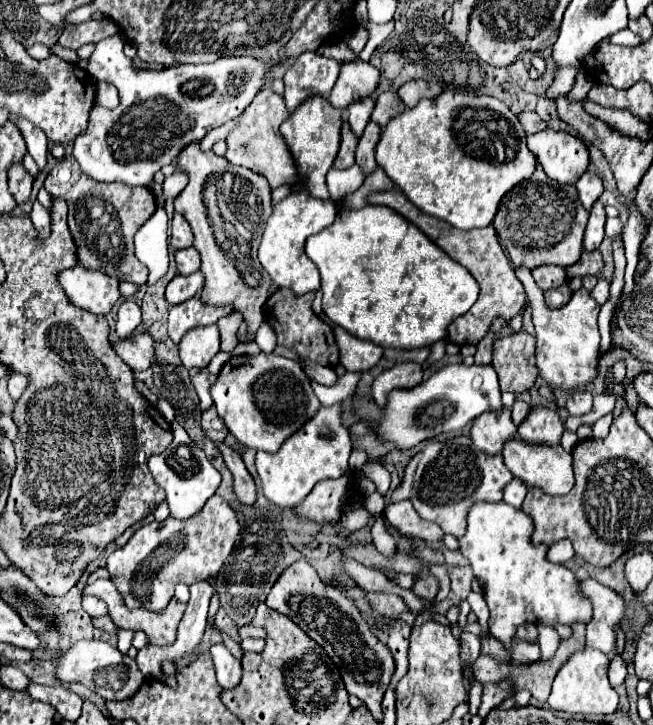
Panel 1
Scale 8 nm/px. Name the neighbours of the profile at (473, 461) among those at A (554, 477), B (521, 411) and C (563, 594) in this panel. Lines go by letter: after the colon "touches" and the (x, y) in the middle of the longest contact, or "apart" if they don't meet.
A: touches (505, 465)
B: apart
C: touches (472, 506)

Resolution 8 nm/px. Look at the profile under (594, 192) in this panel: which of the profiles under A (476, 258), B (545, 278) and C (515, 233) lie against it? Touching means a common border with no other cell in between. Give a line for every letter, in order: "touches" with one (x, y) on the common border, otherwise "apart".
A: apart
B: apart
C: touches (579, 199)

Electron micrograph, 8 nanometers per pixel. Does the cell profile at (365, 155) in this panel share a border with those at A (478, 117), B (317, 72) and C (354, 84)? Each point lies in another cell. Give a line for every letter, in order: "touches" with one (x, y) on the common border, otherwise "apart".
A: touches (375, 148)
B: apart
C: apart

